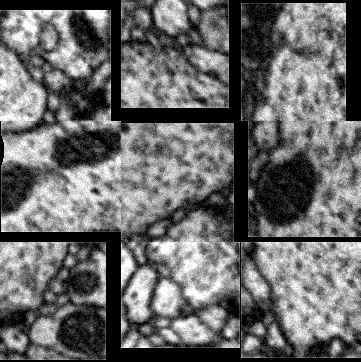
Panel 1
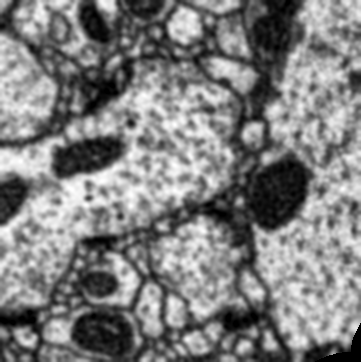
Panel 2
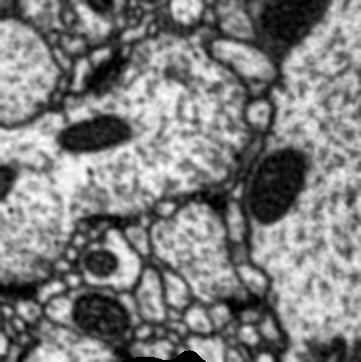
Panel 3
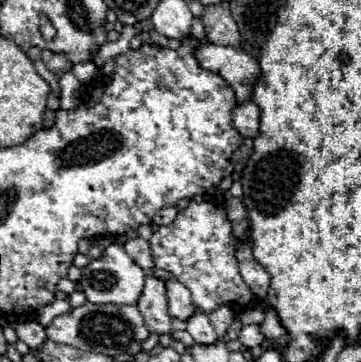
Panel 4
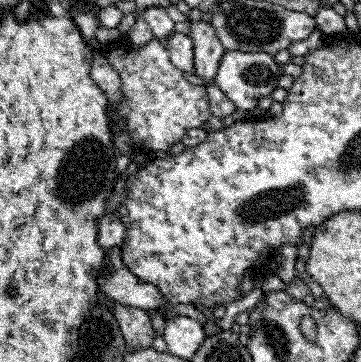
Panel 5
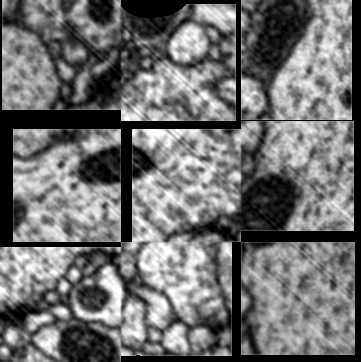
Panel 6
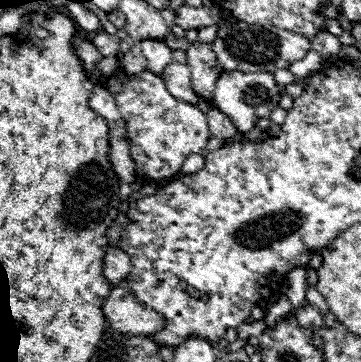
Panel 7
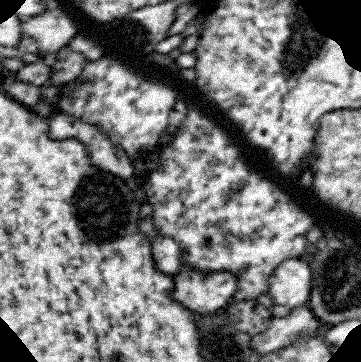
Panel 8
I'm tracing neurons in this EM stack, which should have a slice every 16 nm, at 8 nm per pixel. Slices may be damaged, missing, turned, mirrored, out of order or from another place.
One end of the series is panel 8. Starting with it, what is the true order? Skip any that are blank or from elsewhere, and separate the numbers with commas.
8, 6, 7, 3, 4, 5, 2, 1

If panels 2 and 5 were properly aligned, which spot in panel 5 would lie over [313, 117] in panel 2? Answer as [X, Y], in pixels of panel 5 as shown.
[51, 251]

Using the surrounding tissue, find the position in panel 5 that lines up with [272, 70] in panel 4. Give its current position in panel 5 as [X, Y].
[84, 281]

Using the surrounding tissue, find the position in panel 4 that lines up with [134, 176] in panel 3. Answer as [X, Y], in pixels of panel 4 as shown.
[135, 187]

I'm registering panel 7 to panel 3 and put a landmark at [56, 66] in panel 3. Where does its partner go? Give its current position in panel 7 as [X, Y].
[321, 292]

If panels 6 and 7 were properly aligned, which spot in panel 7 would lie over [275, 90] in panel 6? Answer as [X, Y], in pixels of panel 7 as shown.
[96, 323]

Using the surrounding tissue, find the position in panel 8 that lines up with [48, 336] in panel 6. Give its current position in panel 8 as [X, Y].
[158, 20]

